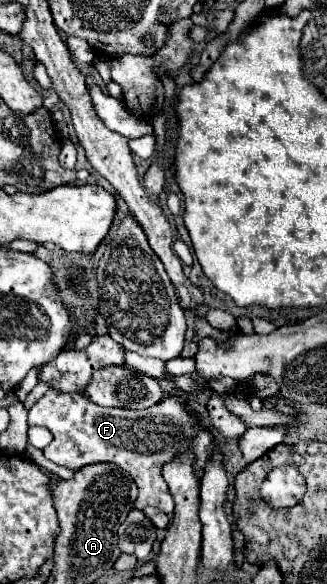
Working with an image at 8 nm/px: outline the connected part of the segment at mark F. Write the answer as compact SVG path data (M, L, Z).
M49 390L31 410L29 426L45 426L51 430L53 440L43 450L45 458L61 464L69 470L81 470L83 466L97 462L111 462L125 470L137 484L139 496L135 508L143 510L155 506L165 514L173 514L173 498L161 476L161 468L185 452L193 452L195 476L201 478L207 462L213 458L215 438L201 426L187 404L179 402L175 396L163 398L159 404L145 410L125 410L125 408L103 408L89 402L83 394L63 394Z

